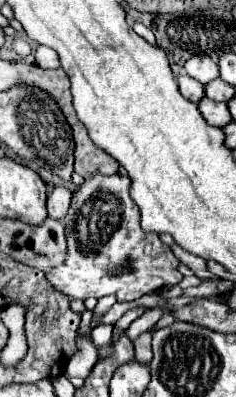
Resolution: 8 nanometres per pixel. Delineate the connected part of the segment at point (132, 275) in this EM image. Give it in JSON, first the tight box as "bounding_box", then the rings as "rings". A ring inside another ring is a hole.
{"bounding_box":[46,173,178,301],"rings":[[[94,173],[84,179],[78,191],[74,191],[70,209],[62,219],[68,241],[66,259],[62,265],[54,267],[54,271],[46,273],[46,277],[58,291],[76,299],[86,299],[86,297],[100,299],[112,293],[118,297],[118,301],[134,301],[150,291],[178,283],[178,259],[174,257],[170,247],[166,247],[160,241],[158,235],[142,231],[138,219],[138,205],[130,199],[128,189],[130,189],[130,179],[124,173],[116,175]]]}

